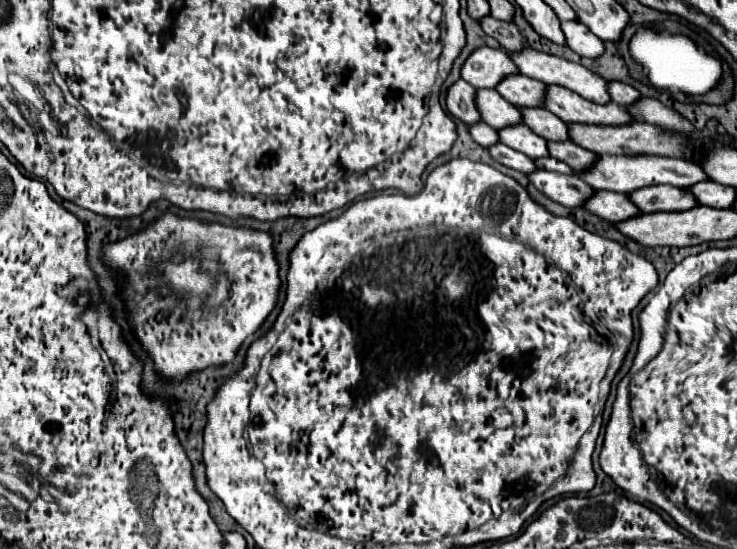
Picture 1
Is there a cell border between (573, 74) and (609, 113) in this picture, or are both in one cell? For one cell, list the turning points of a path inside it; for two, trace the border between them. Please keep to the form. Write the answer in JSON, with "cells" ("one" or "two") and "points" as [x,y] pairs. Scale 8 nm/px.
{"cells":"two","points":[[546,85],[559,85],[568,88],[585,98],[585,100],[590,100],[595,104],[608,104],[611,101]]}

